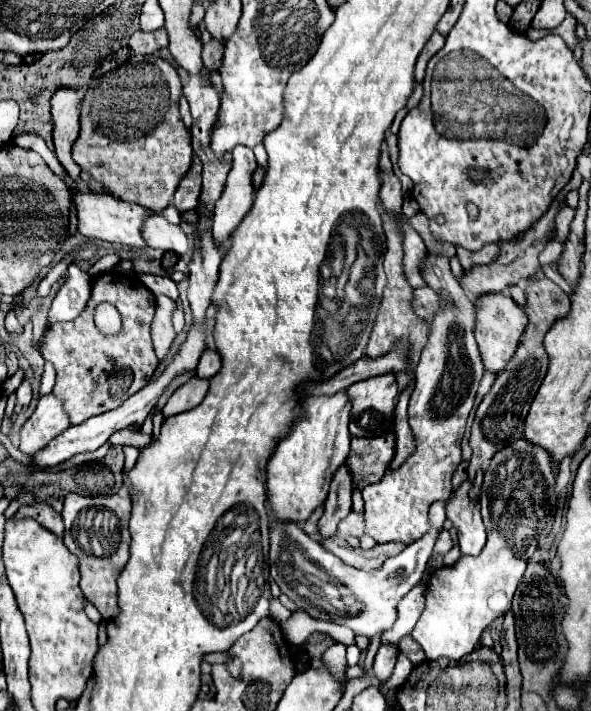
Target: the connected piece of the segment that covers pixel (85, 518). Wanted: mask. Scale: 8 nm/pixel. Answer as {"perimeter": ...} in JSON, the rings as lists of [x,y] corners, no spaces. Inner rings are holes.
{"perimeter":[[[125,478],[121,490],[113,496],[79,496],[67,494],[63,506],[65,534],[63,542],[71,554],[79,558],[81,570],[81,590],[85,598],[99,610],[105,620],[119,614],[117,604],[117,576],[123,572],[129,558],[129,514],[131,514],[131,484]]]}

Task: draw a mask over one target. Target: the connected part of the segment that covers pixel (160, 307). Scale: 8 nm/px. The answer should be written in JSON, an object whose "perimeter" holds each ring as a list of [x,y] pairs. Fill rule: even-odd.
{"perimeter":[[[157,296],[155,300],[157,300],[157,314],[151,326],[151,336],[153,336],[155,352],[159,360],[163,360],[163,356],[169,352],[171,342],[175,338],[175,330],[171,326],[171,312],[175,308],[175,302],[167,296]]]}

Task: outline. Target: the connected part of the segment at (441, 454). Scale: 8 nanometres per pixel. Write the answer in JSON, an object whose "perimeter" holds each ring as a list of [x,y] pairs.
{"perimeter":[[[427,254],[423,276],[433,290],[447,290],[453,306],[431,318],[431,336],[415,368],[417,384],[409,400],[409,426],[413,428],[417,448],[401,468],[387,470],[379,482],[363,488],[365,518],[363,514],[351,510],[349,516],[345,516],[345,520],[341,520],[341,524],[337,526],[337,534],[343,538],[361,538],[363,534],[369,534],[379,544],[393,540],[411,544],[419,540],[429,528],[429,506],[435,500],[449,498],[453,492],[451,476],[461,464],[461,440],[465,432],[465,422],[473,408],[475,392],[485,368],[473,336],[475,306],[453,278],[449,270],[449,260],[443,256]]]}

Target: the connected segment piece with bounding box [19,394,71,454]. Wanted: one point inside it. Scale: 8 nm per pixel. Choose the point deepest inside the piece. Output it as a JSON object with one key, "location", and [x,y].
{"location":[49,419]}

